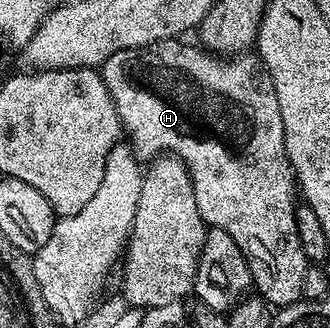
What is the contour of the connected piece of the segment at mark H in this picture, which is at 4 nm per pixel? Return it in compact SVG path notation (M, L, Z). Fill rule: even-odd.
M175 38L145 48L122 49L106 58L100 77L110 90L123 135L137 157L148 162L161 153L171 153L185 164L205 225L226 230L238 242L238 250L250 266L255 291L265 304L279 310L301 299L302 278L306 278L310 261L302 250L302 238L298 238L298 185L286 154L274 82L259 55L217 54L182 41Z

